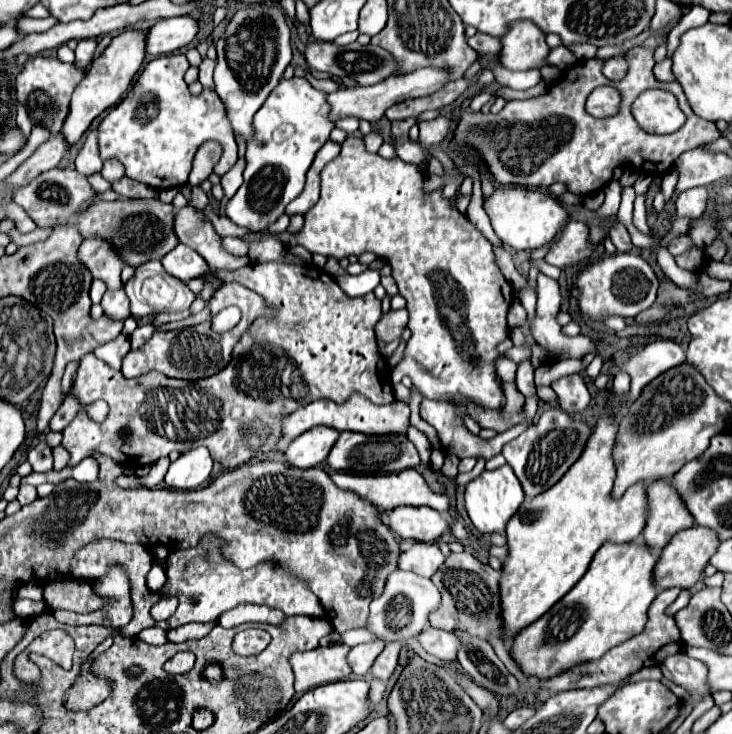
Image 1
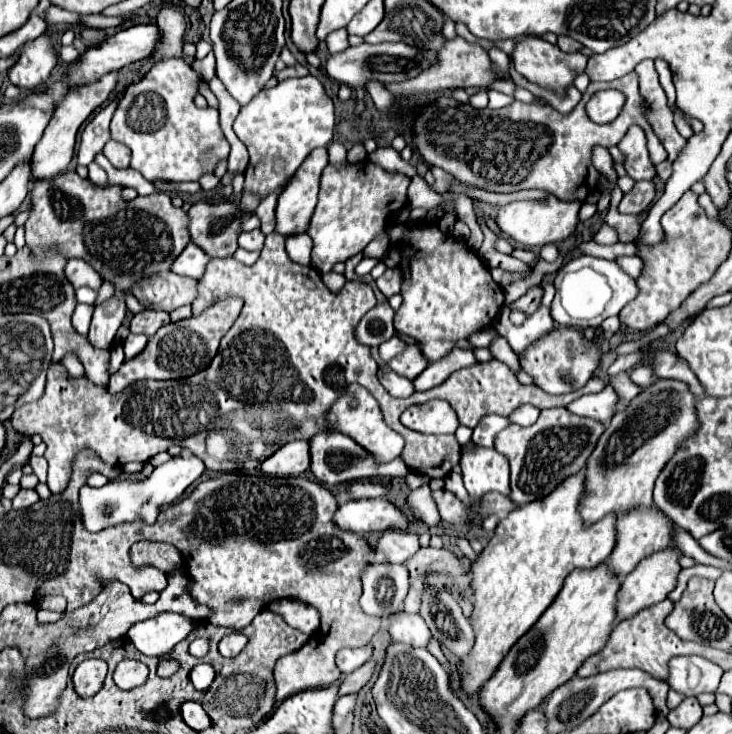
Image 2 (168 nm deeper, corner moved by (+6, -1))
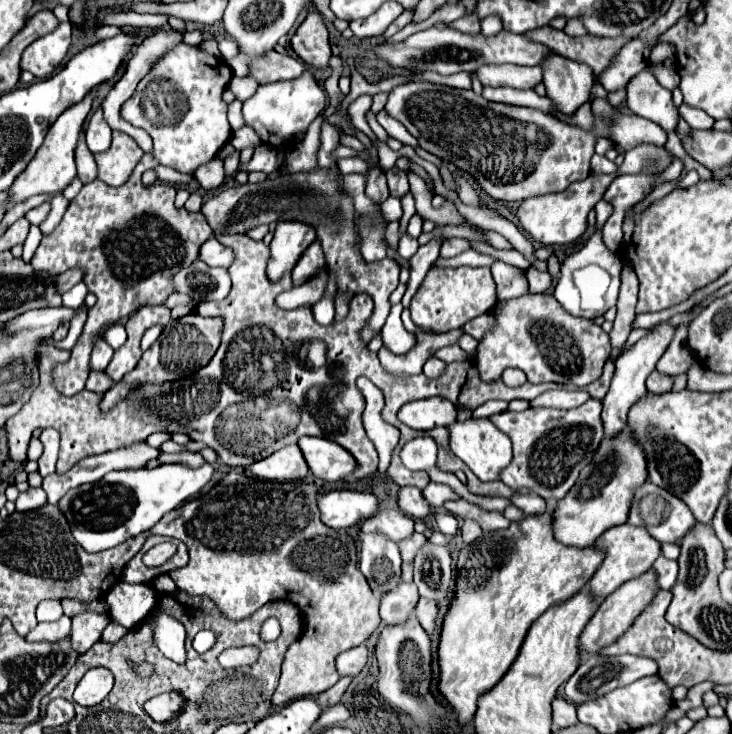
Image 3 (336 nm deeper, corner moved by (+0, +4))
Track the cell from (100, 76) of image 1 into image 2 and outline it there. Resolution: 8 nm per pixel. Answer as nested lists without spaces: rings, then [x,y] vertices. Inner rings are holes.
[[[110,71],[106,75],[102,75],[96,83],[84,83],[84,85],[74,85],[64,101],[56,107],[52,121],[48,123],[42,141],[38,141],[36,149],[34,149],[34,157],[32,157],[32,165],[34,165],[34,173],[32,179],[50,179],[56,177],[58,173],[64,173],[68,163],[72,161],[74,155],[74,141],[76,141],[76,133],[80,129],[80,125],[90,117],[90,113],[94,109],[98,109],[100,105],[104,105],[110,97],[110,93],[114,91],[118,83],[118,71]]]

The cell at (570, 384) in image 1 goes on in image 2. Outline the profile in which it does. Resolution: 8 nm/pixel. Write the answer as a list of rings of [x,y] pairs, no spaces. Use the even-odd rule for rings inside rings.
[[[556,327],[550,335],[538,339],[534,345],[528,347],[526,355],[520,359],[520,367],[528,375],[532,375],[534,383],[542,387],[546,393],[562,395],[584,387],[592,377],[594,369],[598,367],[600,357],[602,357],[602,351],[594,341],[586,343],[578,331],[568,327]]]

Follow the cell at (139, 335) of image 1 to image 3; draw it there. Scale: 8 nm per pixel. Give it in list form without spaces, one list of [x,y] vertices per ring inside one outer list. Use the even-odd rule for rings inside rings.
[[[152,326],[152,328],[148,328],[148,330],[144,332],[144,336],[142,336],[142,350],[148,350],[148,348],[158,340],[160,332],[162,332],[162,326]]]

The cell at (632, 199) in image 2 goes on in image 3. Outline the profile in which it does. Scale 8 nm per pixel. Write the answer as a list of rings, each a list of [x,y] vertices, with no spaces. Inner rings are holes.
[[[674,158],[672,160],[672,164],[660,174],[660,182],[670,182],[670,180],[676,180],[678,176],[680,176],[680,172],[682,172],[682,168],[684,168],[684,162],[680,160],[680,158]]]

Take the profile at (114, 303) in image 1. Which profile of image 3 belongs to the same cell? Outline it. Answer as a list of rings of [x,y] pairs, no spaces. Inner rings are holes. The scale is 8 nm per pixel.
[[[102,338],[96,340],[94,350],[92,350],[92,356],[90,356],[90,370],[94,370],[94,372],[106,370],[108,362],[112,360],[112,354],[114,354],[114,350]]]

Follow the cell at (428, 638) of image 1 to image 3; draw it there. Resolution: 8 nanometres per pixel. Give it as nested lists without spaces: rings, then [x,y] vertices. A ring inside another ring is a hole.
[[[400,582],[394,590],[384,592],[380,600],[380,618],[384,624],[402,624],[418,602],[418,588],[414,582]]]

